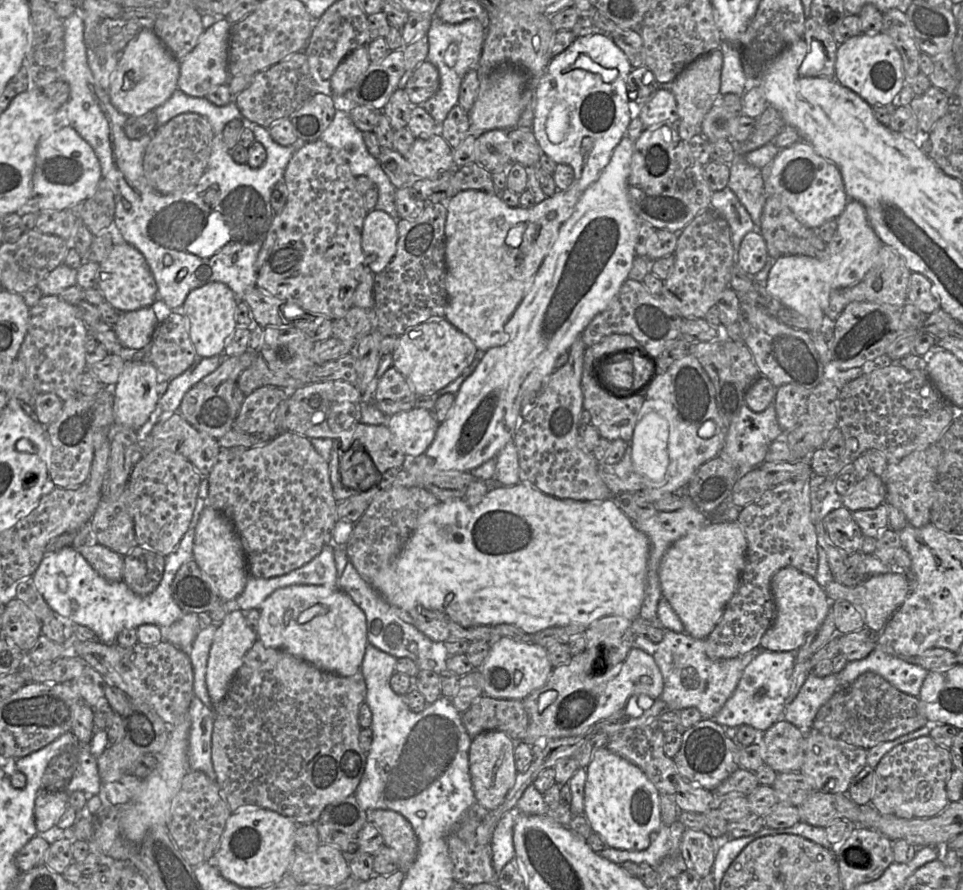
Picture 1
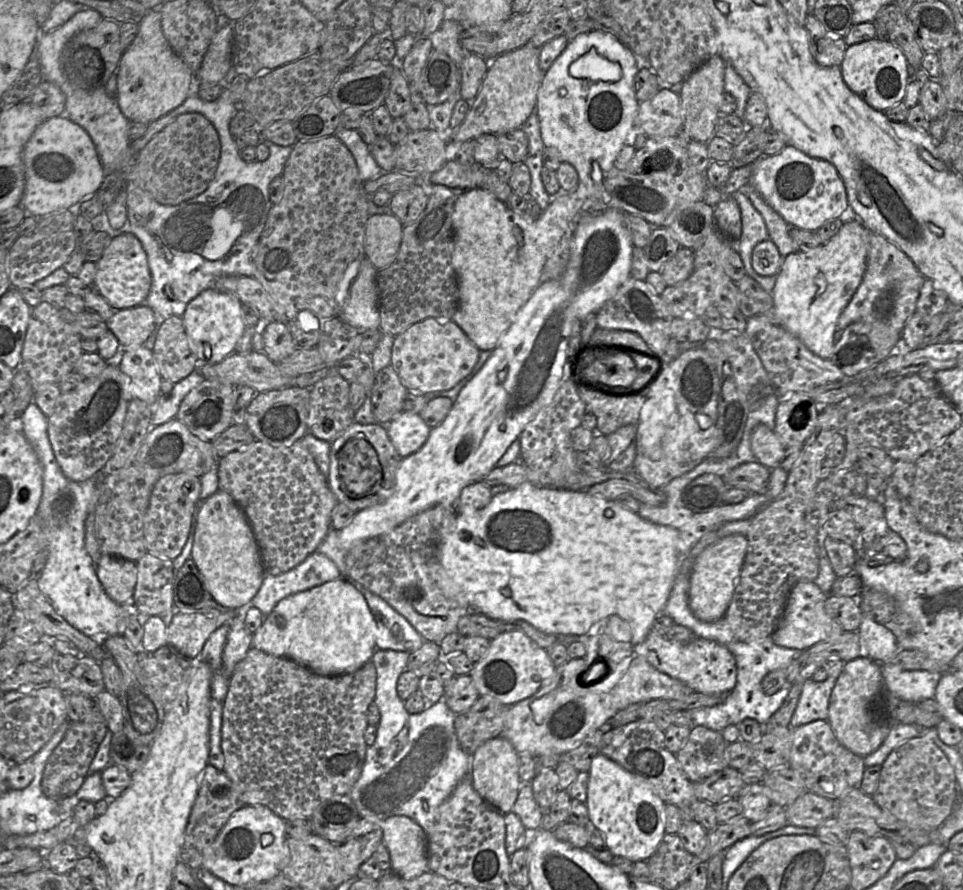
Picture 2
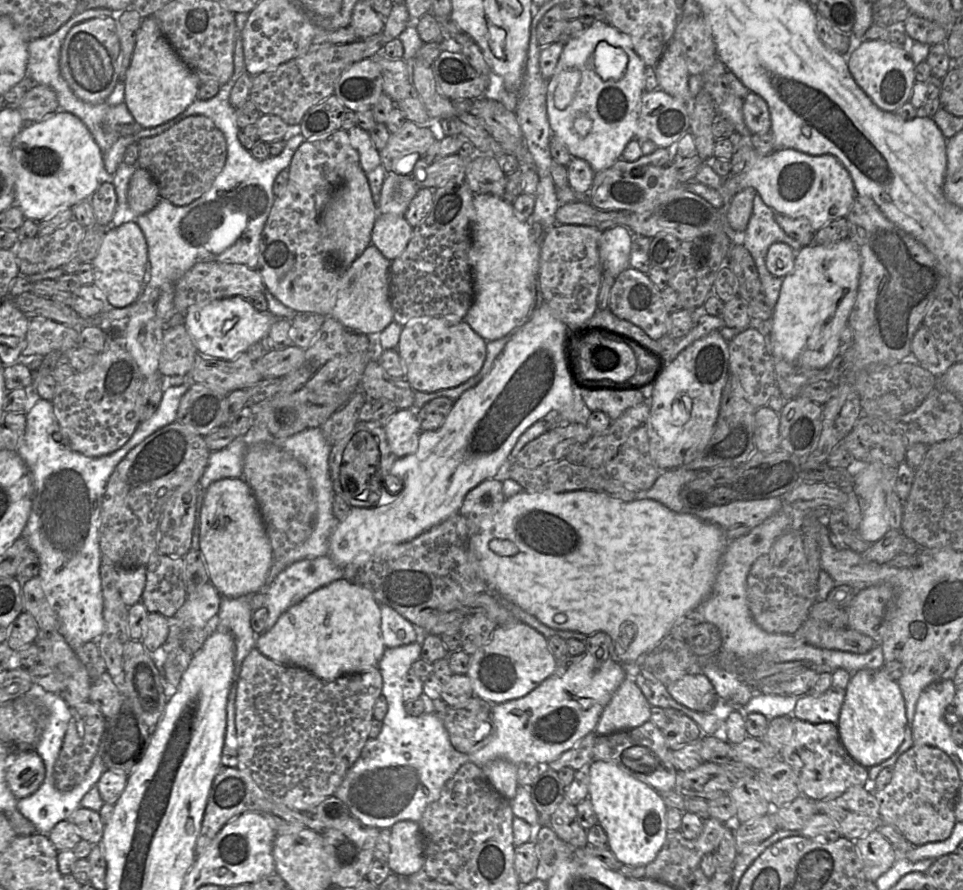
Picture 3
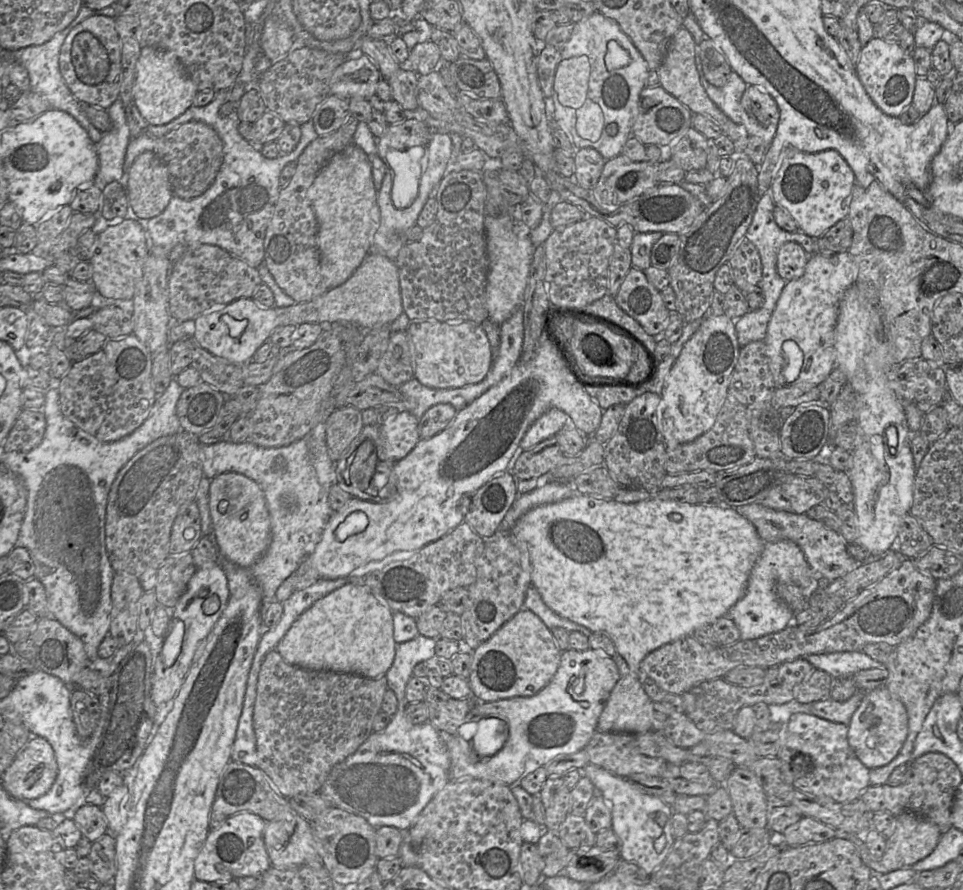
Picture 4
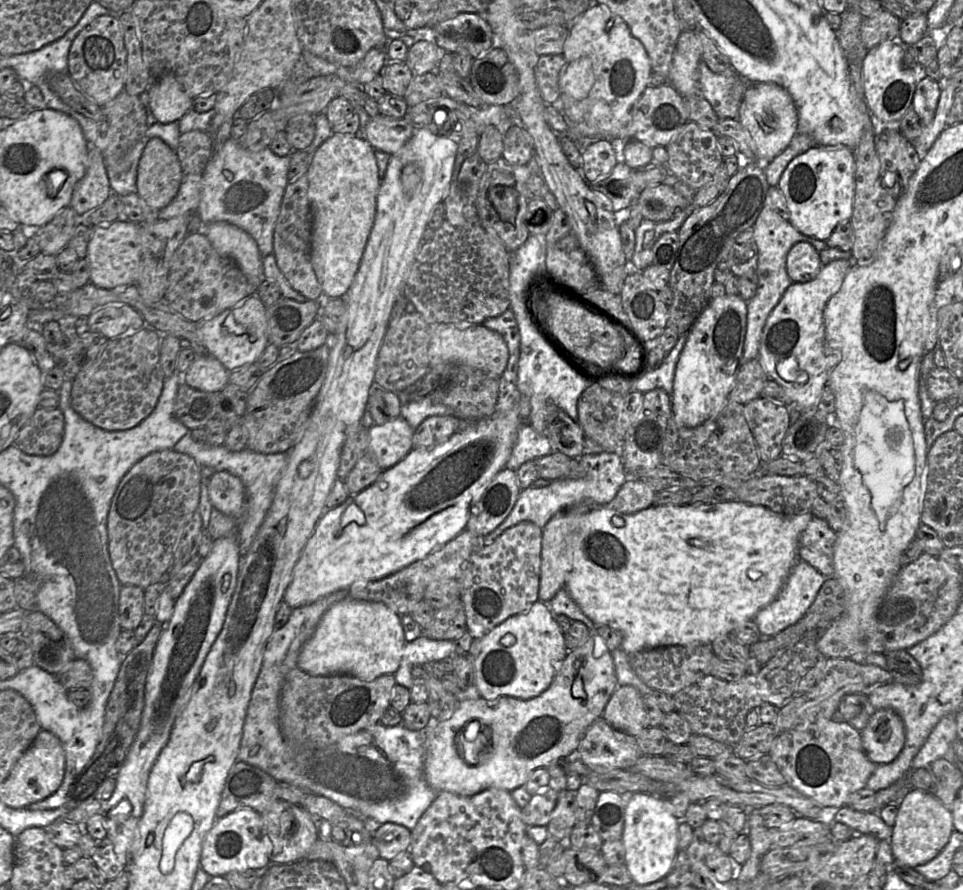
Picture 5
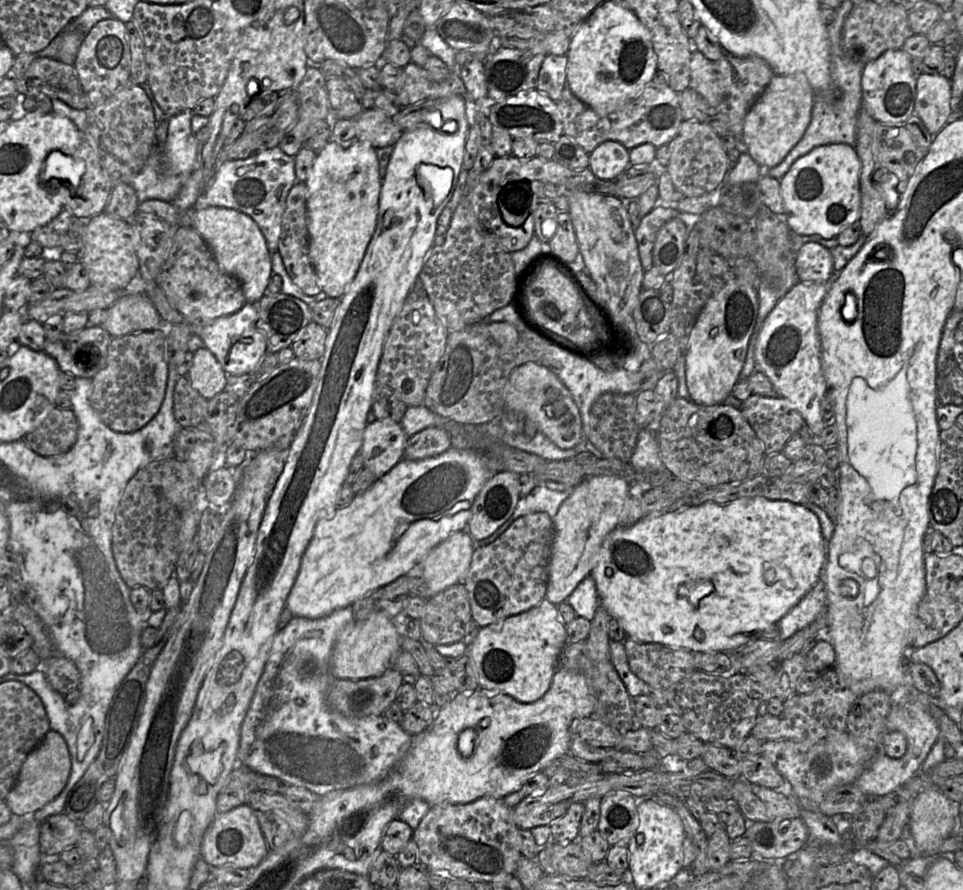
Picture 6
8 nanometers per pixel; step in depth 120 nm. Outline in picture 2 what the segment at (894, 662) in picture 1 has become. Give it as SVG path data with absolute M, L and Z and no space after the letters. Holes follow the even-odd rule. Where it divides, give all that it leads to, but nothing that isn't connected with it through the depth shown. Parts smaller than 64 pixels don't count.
M880 663L880 666L888 694L909 702L934 699L941 673L904 670L893 663Z

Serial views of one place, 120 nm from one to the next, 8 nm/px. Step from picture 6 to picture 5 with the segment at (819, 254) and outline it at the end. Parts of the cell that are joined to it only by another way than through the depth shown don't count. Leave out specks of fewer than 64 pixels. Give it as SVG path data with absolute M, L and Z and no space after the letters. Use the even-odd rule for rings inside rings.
M797 242L787 254L786 270L792 282L813 280L822 266L819 252L807 242Z

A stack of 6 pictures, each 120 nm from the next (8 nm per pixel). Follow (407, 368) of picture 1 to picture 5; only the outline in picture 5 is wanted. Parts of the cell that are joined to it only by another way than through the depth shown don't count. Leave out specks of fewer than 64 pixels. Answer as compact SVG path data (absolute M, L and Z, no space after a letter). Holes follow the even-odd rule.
M469 322L431 324L428 349L429 368L450 362L461 362L479 369L493 378L500 378L509 360L508 346L498 332L482 324Z

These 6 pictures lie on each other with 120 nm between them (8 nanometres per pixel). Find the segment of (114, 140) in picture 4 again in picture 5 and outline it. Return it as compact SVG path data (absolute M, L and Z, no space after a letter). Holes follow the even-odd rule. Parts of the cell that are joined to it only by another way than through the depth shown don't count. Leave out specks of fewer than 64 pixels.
M143 137L116 164L105 164L111 190L118 196L137 192L137 170L139 160L148 138Z

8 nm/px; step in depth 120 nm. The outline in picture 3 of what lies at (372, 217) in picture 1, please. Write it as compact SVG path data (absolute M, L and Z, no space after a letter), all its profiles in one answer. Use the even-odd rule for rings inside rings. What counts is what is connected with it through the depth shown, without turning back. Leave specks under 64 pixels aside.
M380 214L372 230L371 245L377 247L392 262L406 249L413 228L404 216Z

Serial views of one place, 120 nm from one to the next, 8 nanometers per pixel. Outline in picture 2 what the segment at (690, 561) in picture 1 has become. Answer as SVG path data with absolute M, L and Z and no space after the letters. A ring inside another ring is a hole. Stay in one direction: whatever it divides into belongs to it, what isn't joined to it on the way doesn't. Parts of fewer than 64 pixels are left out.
M729 535L707 546L693 561L688 605L698 620L710 623L725 615L739 582L747 545L747 539L744 535Z

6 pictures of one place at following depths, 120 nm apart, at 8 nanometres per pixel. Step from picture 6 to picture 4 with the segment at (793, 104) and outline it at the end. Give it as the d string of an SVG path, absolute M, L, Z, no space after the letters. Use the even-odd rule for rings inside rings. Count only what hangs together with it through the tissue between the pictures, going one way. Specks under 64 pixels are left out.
M748 85L741 98L742 126L750 136L770 145L779 123L780 112L774 98L754 85Z

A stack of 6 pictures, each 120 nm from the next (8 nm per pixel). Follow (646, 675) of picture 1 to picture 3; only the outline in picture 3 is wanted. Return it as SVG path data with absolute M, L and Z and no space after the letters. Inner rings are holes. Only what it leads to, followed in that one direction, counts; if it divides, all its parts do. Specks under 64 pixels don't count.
M589 652L577 656L568 655L557 661L555 672L529 694L522 698L492 705L490 712L492 733L476 743L473 749L466 754L468 761L473 762L477 767L484 767L496 759L506 759L515 765L521 763L548 764L573 748L586 735L594 732L603 709L626 677L623 664L621 661L618 663L611 660L602 661ZM704 674L686 675L667 685L669 694L681 705L702 713L712 713L724 722L737 707L721 700Z

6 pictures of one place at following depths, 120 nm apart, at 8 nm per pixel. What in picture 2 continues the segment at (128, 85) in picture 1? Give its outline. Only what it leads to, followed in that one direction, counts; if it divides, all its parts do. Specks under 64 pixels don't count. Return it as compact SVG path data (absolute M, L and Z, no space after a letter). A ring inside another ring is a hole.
M159 9L149 10L139 23L139 31L126 49L117 67L116 101L130 122L149 124L180 106L190 94L198 94L201 86L195 73L173 50L161 27Z

